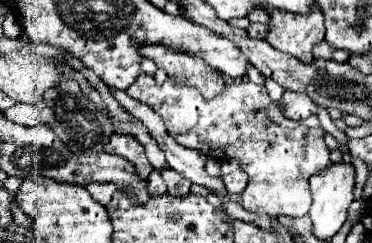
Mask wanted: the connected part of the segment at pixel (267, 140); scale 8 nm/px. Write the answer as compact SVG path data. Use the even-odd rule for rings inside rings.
M141 73L127 89L127 95L149 105L157 115L161 115L179 145L201 151L213 159L239 161L239 167L249 175L249 185L241 193L241 205L247 211L293 218L308 214L312 196L307 182L311 175L321 173L329 163L329 149L323 139L325 131L321 127L285 129L271 121L267 115L271 98L264 86L251 81L229 83L219 95L205 99L183 79L167 77L163 85L157 85L153 75Z

